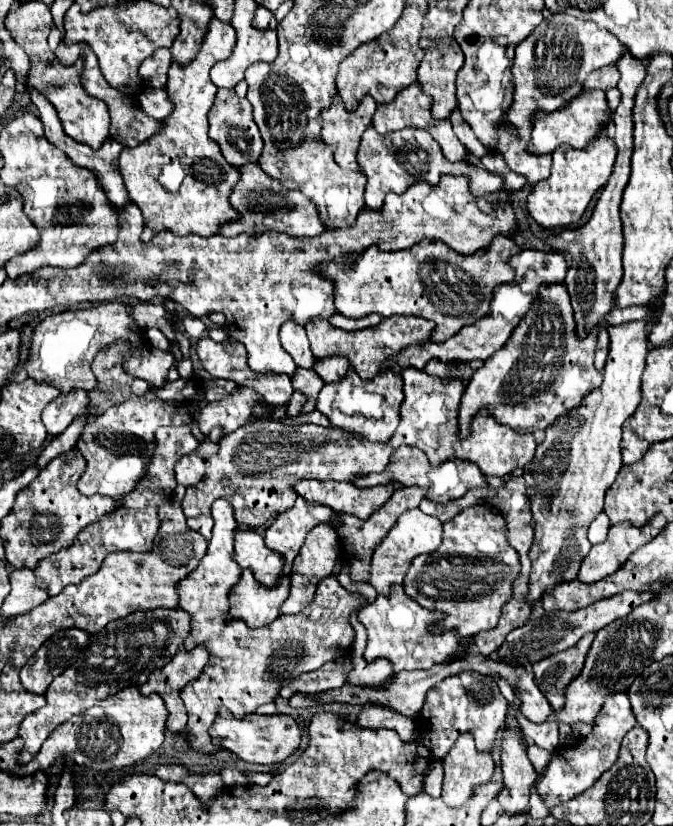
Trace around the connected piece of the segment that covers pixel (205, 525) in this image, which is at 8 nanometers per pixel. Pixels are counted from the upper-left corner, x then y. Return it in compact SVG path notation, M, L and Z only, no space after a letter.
M202 516L202 518L188 518L188 526L196 532L200 532L206 540L210 540L212 534L212 516Z

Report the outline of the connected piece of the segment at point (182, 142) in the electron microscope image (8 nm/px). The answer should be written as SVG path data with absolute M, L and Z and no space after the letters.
M212 18L196 58L186 66L172 62L168 70L166 90L176 108L170 118L164 120L160 134L136 148L124 148L120 154L118 168L128 198L144 216L144 232L140 236L142 242L150 242L150 238L162 230L170 230L178 236L214 236L222 222L238 218L234 208L228 204L230 190L234 182L238 182L238 172L222 158L218 144L210 140L206 120L218 92L210 80L210 68L216 62L226 60L232 54L234 44L236 30L230 26L230 22Z

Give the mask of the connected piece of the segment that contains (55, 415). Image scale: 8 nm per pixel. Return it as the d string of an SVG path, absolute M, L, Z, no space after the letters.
M72 390L68 394L60 394L42 410L42 422L50 436L62 434L70 422L88 406L90 398L86 390Z

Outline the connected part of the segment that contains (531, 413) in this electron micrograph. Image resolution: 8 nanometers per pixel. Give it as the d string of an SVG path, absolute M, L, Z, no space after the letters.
M562 282L540 286L538 298L534 300L534 308L530 308L530 312L516 326L514 334L510 336L510 342L506 342L506 346L498 350L498 354L486 358L484 366L474 372L470 384L466 386L460 402L460 434L468 436L468 426L480 408L488 408L498 422L510 426L520 434L546 430L550 422L554 422L554 418L576 408L582 402L582 398L600 384L602 374L594 368L594 346L596 334L588 334L586 340L578 340L576 336L576 322L566 286Z

